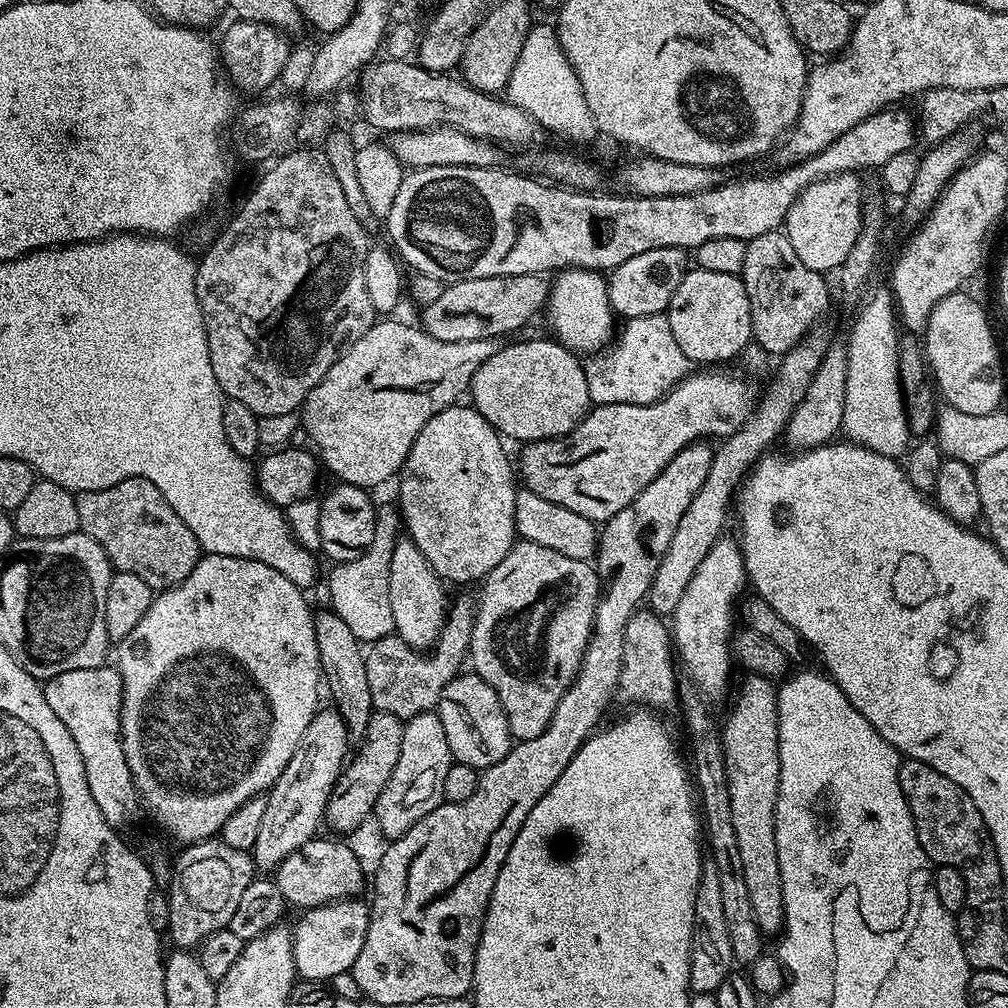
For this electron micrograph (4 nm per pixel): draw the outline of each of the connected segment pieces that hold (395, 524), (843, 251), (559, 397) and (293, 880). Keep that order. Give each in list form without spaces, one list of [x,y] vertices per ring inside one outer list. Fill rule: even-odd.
[[[380,504],[376,510],[374,538],[366,551],[352,560],[341,560],[328,576],[328,596],[332,599],[331,611],[335,612],[361,642],[380,640],[393,635],[394,614],[390,610],[390,560],[394,546],[402,536],[402,517],[397,505]]]
[[[843,172],[837,176],[828,176],[824,180],[815,180],[790,206],[782,225],[790,246],[794,246],[794,254],[810,270],[821,274],[839,269],[850,250],[854,250],[854,242],[860,233],[864,221],[864,205],[866,197],[860,189],[861,177],[854,172]]]
[[[555,339],[522,340],[518,344],[505,343],[472,376],[471,407],[490,422],[490,426],[509,441],[558,440],[574,431],[588,415],[592,399],[586,390],[586,374],[581,357]]]
[[[314,838],[310,842],[306,842],[306,846],[302,846],[298,850],[294,850],[294,854],[290,854],[290,858],[286,858],[281,864],[276,865],[274,869],[274,879],[278,890],[282,890],[282,898],[289,905],[292,904],[299,910],[307,910],[317,908],[323,904],[330,904],[337,900],[351,900],[361,895],[360,891],[366,888],[366,880],[364,884],[364,868],[360,865],[360,860],[356,857],[356,852],[348,844],[343,844],[343,839],[332,838],[336,840],[320,840]]]

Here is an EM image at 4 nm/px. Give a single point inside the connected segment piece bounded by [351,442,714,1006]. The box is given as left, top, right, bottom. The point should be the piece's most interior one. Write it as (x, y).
(433, 885)

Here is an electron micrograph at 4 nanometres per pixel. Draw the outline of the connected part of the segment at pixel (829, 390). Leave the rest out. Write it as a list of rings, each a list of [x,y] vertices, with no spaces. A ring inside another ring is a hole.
[[[829,343],[826,354],[822,358],[822,366],[818,366],[818,374],[810,378],[810,386],[806,386],[806,394],[802,402],[794,410],[790,422],[784,428],[783,443],[788,443],[792,450],[820,448],[823,444],[831,444],[841,435],[844,423],[844,403],[846,402],[846,370],[848,369],[848,349],[843,343]]]

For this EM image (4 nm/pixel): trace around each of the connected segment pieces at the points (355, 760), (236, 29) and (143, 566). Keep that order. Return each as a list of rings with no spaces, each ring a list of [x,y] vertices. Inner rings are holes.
[[[373,711],[366,728],[364,739],[359,741],[360,753],[353,755],[347,761],[346,767],[340,773],[328,805],[324,811],[324,820],[333,828],[333,833],[352,832],[364,824],[364,819],[373,815],[378,798],[390,778],[394,774],[394,766],[398,763],[398,753],[402,750],[402,730],[404,721],[394,714]]]
[[[237,19],[235,23],[225,30],[220,44],[218,40],[218,56],[227,79],[241,93],[242,91],[260,92],[271,84],[275,85],[280,79],[282,66],[286,66],[286,58],[292,49],[289,37],[272,24],[242,19]]]
[[[126,478],[106,490],[81,492],[76,496],[76,505],[80,531],[94,538],[94,542],[102,546],[113,569],[116,572],[138,574],[138,578],[142,578],[142,582],[146,582],[146,586],[150,586],[153,590],[172,588],[182,583],[201,558],[202,549],[198,538],[194,538],[186,522],[182,522],[182,518],[174,514],[170,502],[162,498],[158,486],[154,486],[154,482],[146,478]]]

